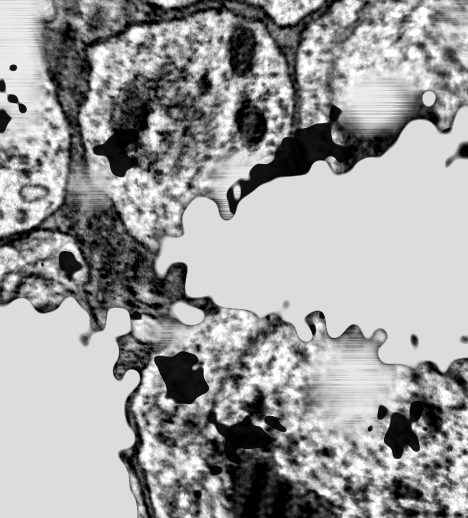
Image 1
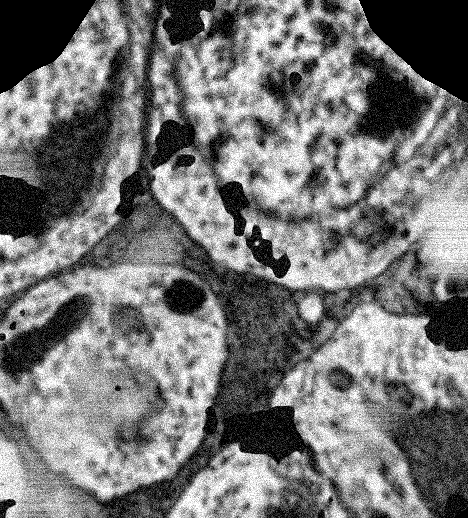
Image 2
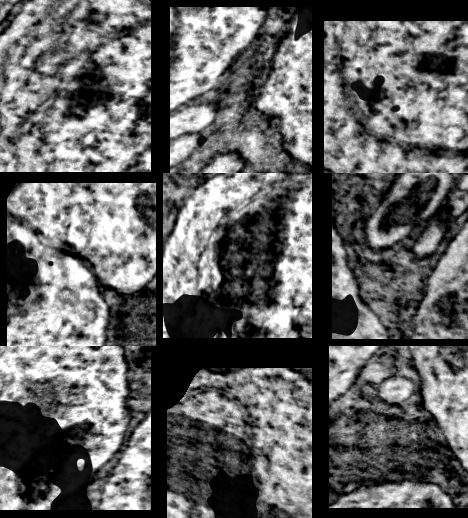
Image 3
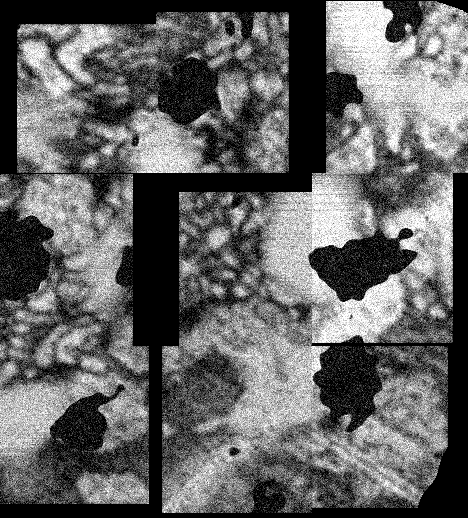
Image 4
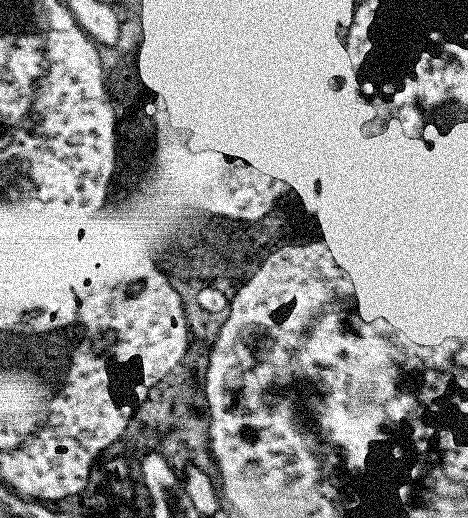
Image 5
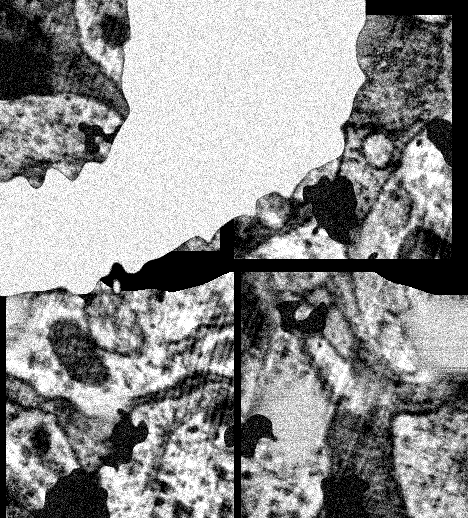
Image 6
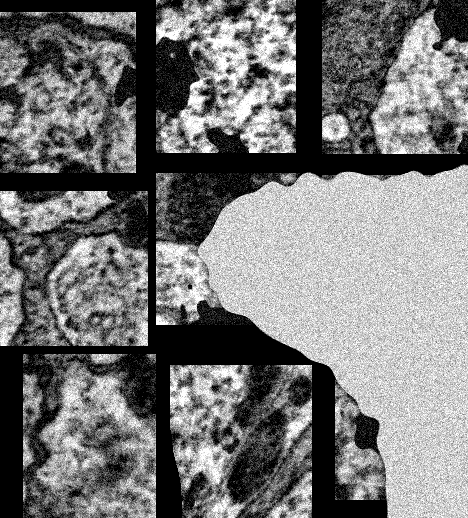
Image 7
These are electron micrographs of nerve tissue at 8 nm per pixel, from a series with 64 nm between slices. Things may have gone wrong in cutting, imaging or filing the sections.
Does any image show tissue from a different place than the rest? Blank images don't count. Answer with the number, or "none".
4

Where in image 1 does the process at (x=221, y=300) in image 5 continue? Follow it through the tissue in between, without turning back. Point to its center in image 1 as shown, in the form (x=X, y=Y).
(x=147, y=329)

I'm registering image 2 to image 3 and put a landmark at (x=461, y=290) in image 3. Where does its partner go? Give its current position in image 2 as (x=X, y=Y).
(x=394, y=219)

